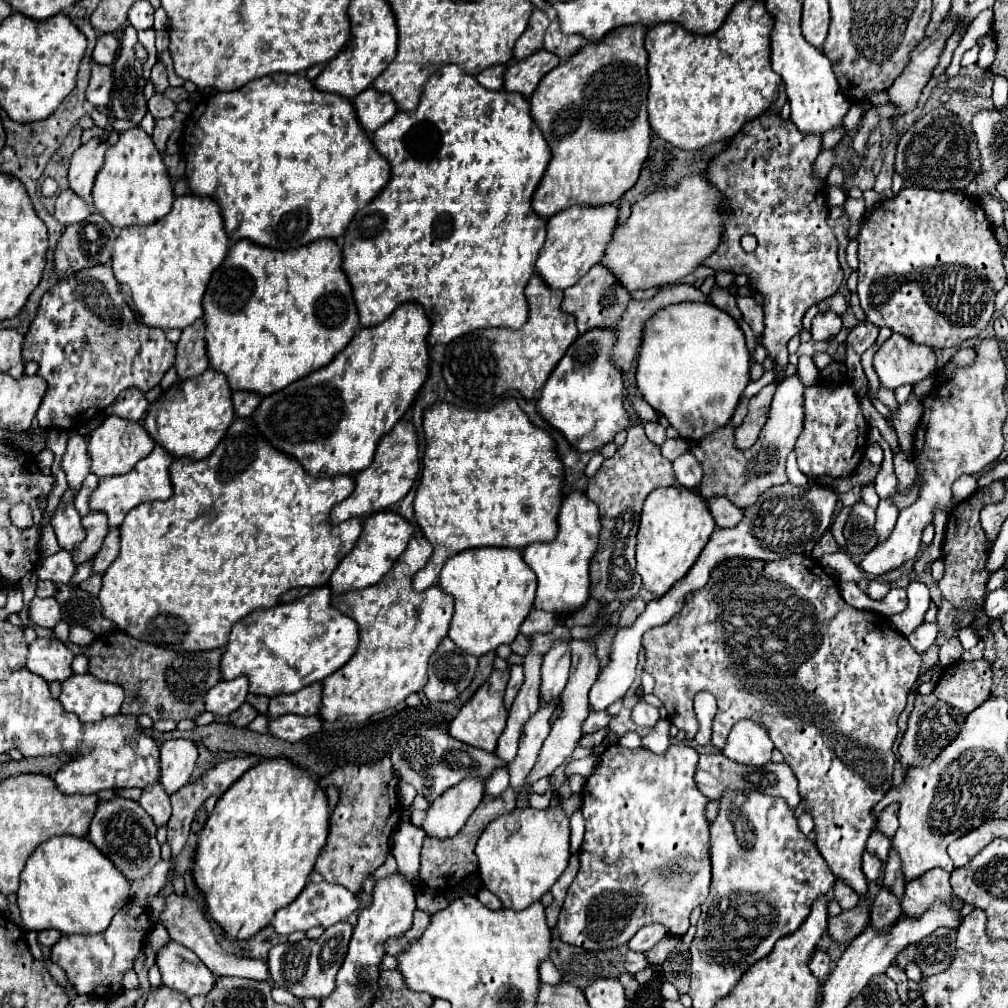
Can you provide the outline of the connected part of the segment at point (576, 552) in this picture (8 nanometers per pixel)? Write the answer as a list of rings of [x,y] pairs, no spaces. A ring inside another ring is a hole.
[[[580,491],[570,493],[558,513],[558,535],[550,543],[532,543],[522,551],[524,561],[538,577],[534,607],[552,613],[572,613],[590,599],[590,561],[598,547],[598,507]]]

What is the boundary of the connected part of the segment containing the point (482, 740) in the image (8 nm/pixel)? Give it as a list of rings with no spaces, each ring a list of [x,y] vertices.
[[[492,671],[490,679],[474,693],[474,697],[460,709],[456,719],[450,723],[450,735],[454,739],[490,753],[496,751],[498,737],[502,735],[506,727],[506,717],[508,717],[508,711],[504,707],[504,691],[506,691],[508,679],[510,679],[508,671]]]

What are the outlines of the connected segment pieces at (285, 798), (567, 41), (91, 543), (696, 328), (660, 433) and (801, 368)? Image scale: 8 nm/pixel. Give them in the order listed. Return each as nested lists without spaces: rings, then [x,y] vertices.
[[[288,757],[262,759],[248,769],[232,787],[218,799],[214,811],[198,835],[194,881],[204,891],[208,901],[206,917],[216,921],[232,939],[250,939],[264,929],[274,913],[292,903],[306,887],[308,875],[322,853],[330,831],[330,805],[324,787],[308,775],[306,769],[294,767]]]
[[[558,17],[552,19],[548,31],[546,31],[546,41],[544,41],[544,49],[556,53],[562,61],[566,61],[568,57],[572,57],[572,53],[576,53],[582,45],[586,43],[586,39],[582,39],[582,35],[566,35],[560,31],[560,23]]]
[[[90,511],[86,517],[82,517],[82,523],[84,523],[84,529],[86,529],[86,539],[84,539],[84,547],[80,547],[80,555],[74,555],[76,565],[94,557],[100,551],[100,545],[102,545],[106,533],[108,533],[106,513]]]
[[[712,303],[668,305],[658,311],[646,325],[636,381],[644,399],[668,419],[668,423],[680,433],[682,439],[700,441],[732,419],[738,401],[750,383],[750,351],[746,347],[746,337],[738,323]]]
[[[646,421],[644,423],[644,431],[646,431],[648,439],[652,443],[656,443],[656,445],[662,445],[664,439],[666,439],[666,429],[660,423],[656,423],[656,421]]]
[[[802,355],[802,357],[798,359],[798,365],[796,365],[796,367],[798,367],[798,377],[800,377],[802,385],[808,387],[812,381],[818,381],[818,369],[816,369],[812,357]]]

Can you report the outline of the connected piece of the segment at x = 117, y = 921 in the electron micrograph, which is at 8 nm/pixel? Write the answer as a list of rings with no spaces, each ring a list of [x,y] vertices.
[[[128,903],[124,909],[120,909],[110,927],[102,931],[100,935],[82,937],[82,935],[66,935],[62,937],[56,947],[52,947],[52,961],[60,965],[68,979],[74,983],[76,991],[82,995],[98,995],[104,999],[112,999],[122,991],[122,977],[126,971],[132,969],[132,963],[136,955],[142,949],[142,943],[150,931],[148,921],[148,909],[140,907],[136,903]]]

